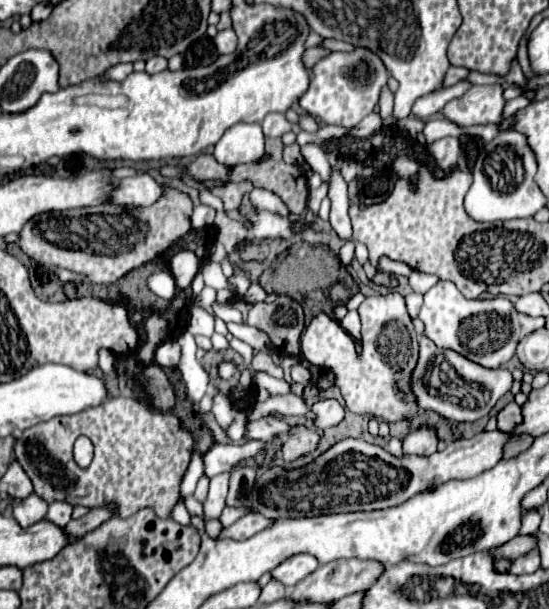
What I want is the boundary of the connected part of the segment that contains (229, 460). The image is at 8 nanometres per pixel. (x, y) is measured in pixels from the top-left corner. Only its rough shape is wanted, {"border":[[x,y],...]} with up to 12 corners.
{"border":[[257,439],[243,445],[215,443],[203,455],[205,475],[215,477],[255,459],[269,445]]}

